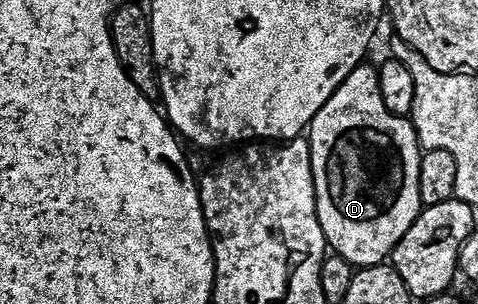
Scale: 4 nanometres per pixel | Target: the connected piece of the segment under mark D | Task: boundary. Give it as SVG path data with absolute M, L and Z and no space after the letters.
M376 65L356 66L345 77L343 84L331 92L327 104L315 112L307 127L307 137L319 228L323 228L326 247L355 268L382 265L423 209L419 200L419 160L423 146L417 141L417 133L408 117L387 112L387 104L383 104L383 96L379 96Z

